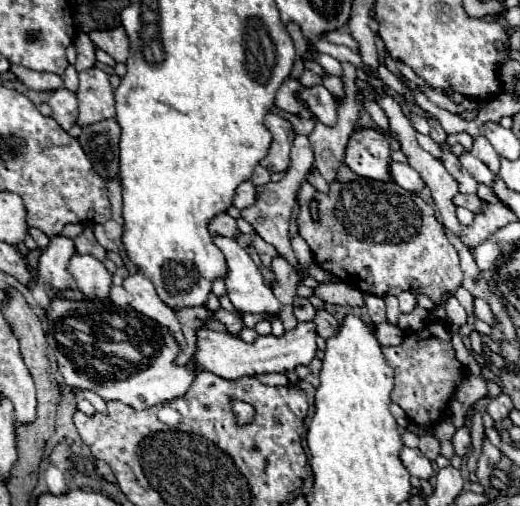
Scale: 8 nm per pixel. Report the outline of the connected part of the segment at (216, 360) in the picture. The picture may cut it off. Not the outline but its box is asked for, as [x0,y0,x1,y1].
[195,322,317,378]

